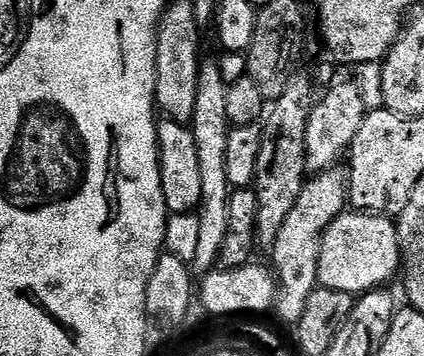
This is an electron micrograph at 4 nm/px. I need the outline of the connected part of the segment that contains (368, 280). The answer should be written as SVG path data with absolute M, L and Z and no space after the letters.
M359 209L345 210L326 229L320 239L320 260L316 274L319 286L342 289L352 296L374 291L397 278L401 270L400 242L395 222L387 214L369 213Z

